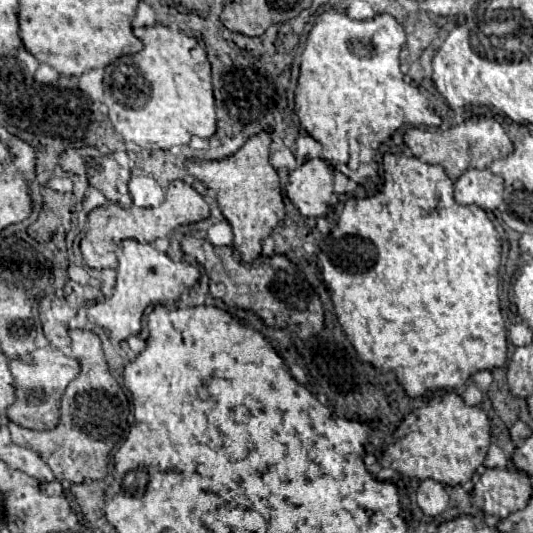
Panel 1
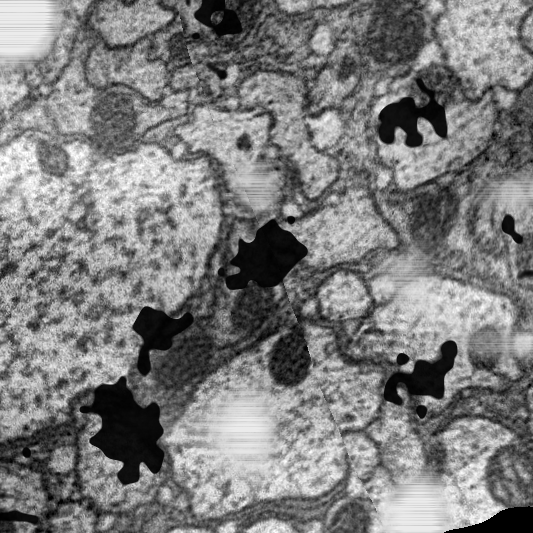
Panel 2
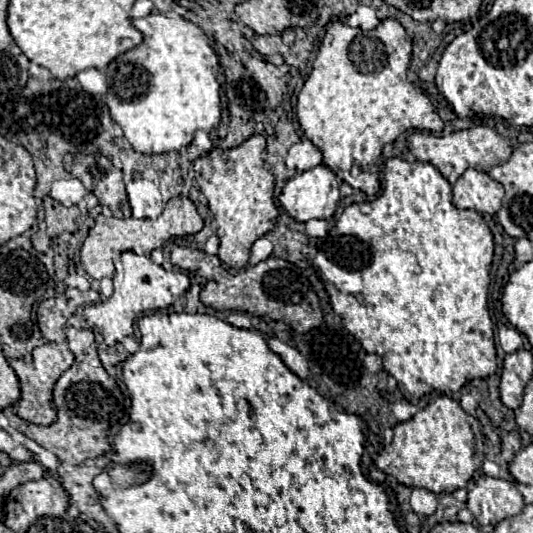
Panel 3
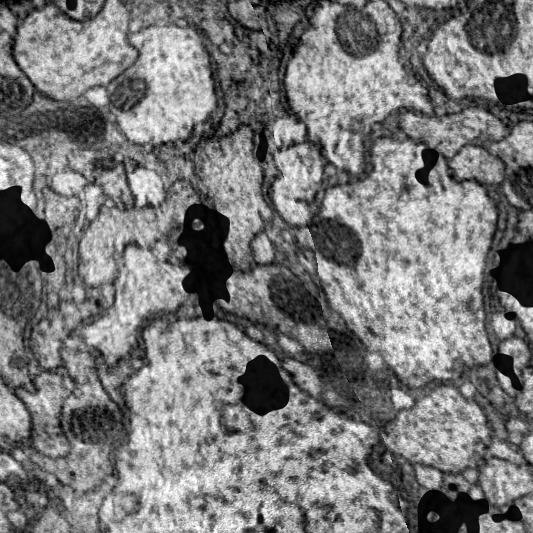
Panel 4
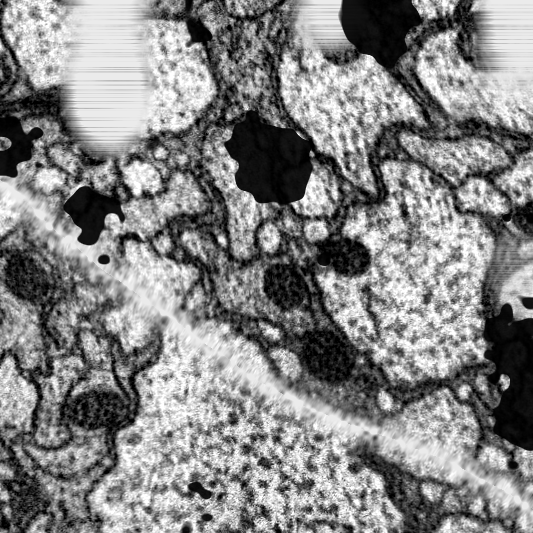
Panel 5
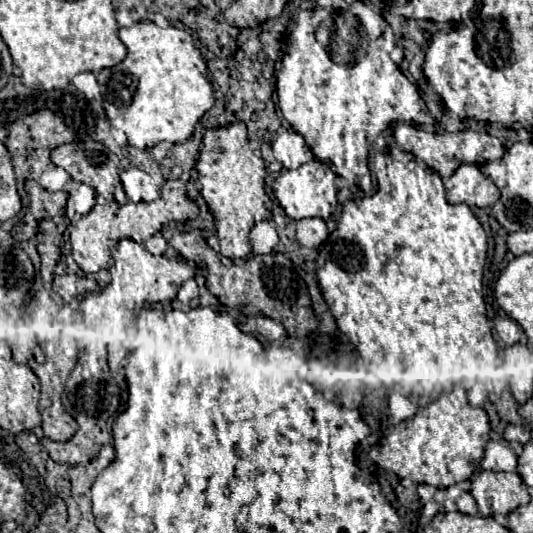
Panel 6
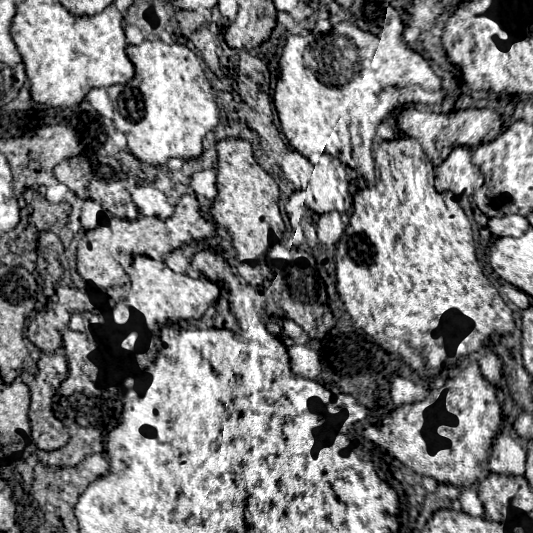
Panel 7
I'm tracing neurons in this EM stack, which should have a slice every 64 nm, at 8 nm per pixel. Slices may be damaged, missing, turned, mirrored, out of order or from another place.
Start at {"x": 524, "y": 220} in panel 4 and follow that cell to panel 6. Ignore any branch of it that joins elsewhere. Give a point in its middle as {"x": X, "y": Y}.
{"x": 525, "y": 242}

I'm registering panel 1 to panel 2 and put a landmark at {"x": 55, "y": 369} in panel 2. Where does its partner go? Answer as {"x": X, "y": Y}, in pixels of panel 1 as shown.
{"x": 336, "y": 488}

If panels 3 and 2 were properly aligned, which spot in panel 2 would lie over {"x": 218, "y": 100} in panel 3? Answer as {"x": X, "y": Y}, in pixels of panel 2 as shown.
{"x": 424, "y": 184}

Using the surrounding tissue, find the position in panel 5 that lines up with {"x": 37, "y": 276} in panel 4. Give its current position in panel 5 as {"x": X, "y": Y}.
{"x": 47, "y": 266}

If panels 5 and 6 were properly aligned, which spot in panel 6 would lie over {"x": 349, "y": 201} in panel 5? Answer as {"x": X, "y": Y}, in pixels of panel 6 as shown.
{"x": 344, "y": 198}

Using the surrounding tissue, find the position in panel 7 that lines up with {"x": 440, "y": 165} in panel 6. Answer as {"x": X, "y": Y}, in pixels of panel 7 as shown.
{"x": 434, "y": 151}

